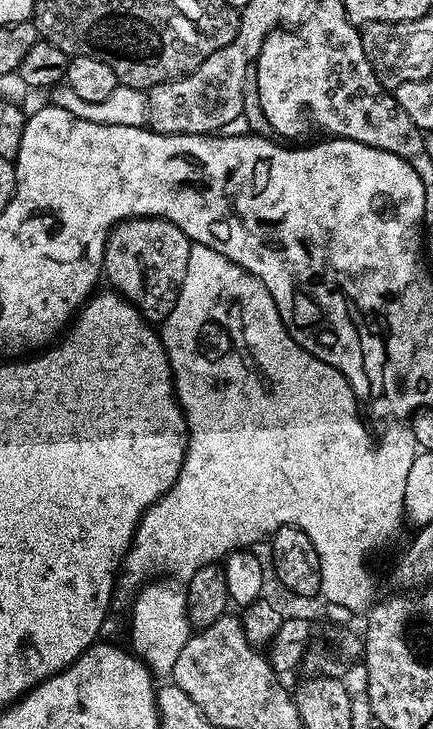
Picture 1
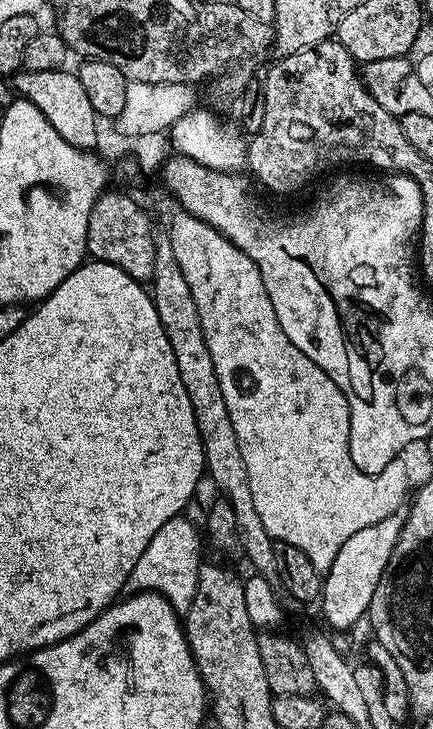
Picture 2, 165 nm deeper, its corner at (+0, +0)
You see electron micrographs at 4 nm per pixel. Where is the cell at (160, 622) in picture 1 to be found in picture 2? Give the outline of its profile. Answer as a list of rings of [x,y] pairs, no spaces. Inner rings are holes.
[[[185,515],[175,516],[151,538],[150,545],[146,546],[127,579],[125,591],[130,594],[158,592],[178,614],[186,614],[197,593],[200,565],[204,562],[202,546],[204,547],[201,531],[199,534]]]

